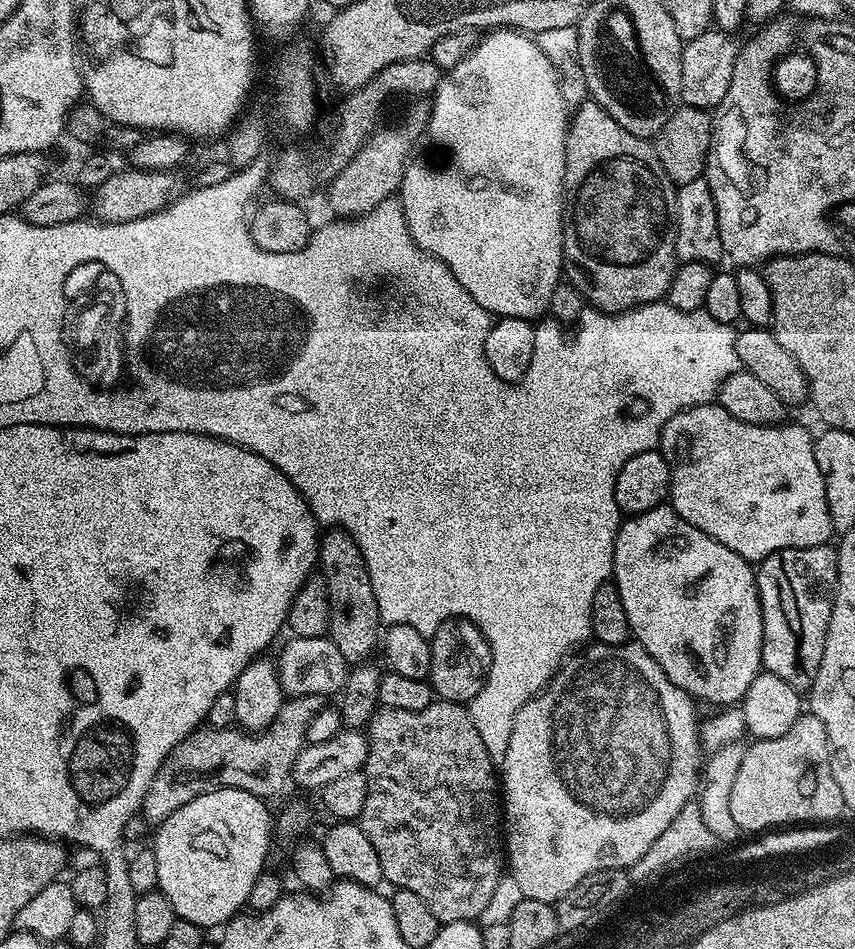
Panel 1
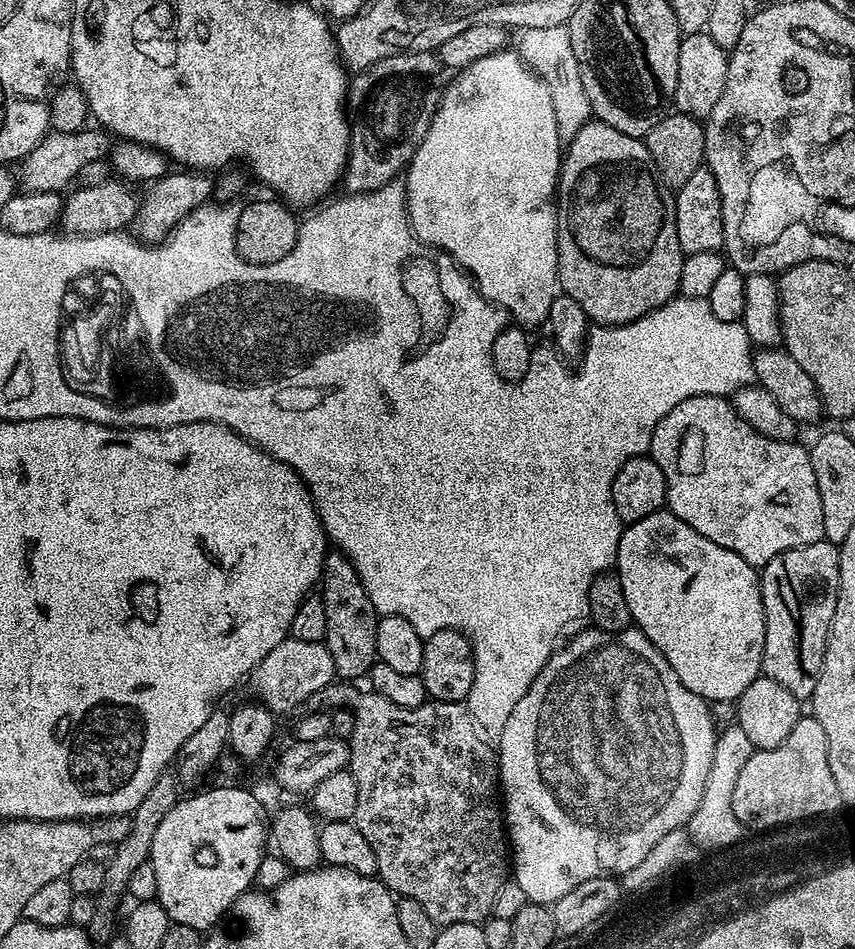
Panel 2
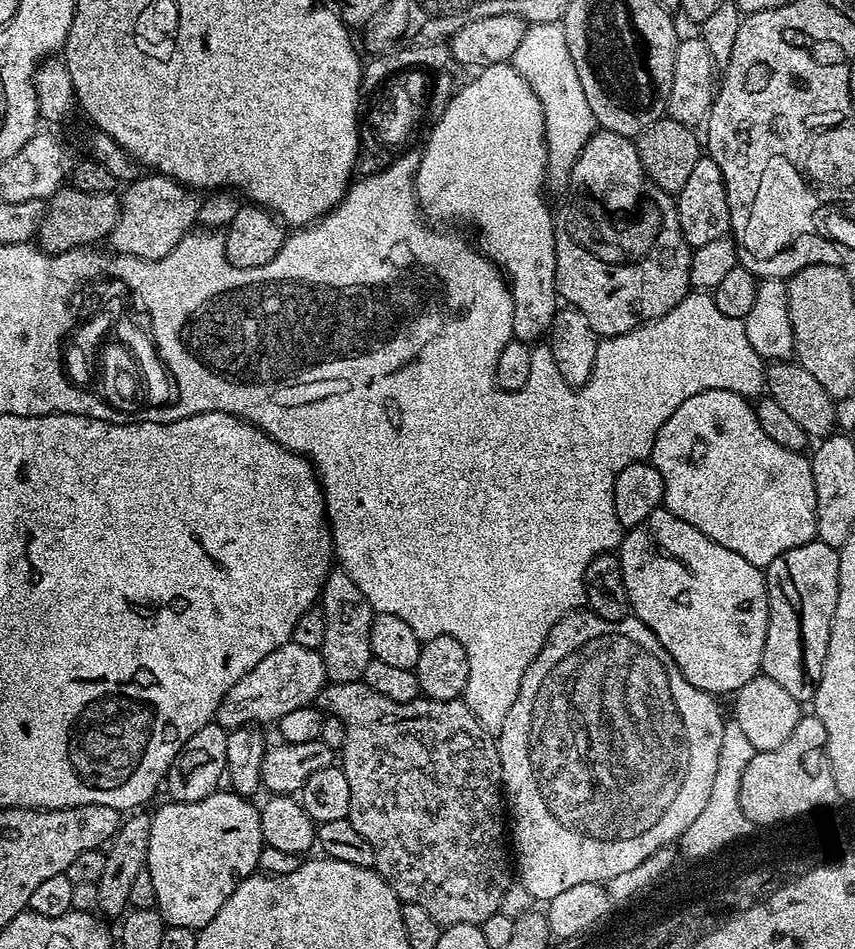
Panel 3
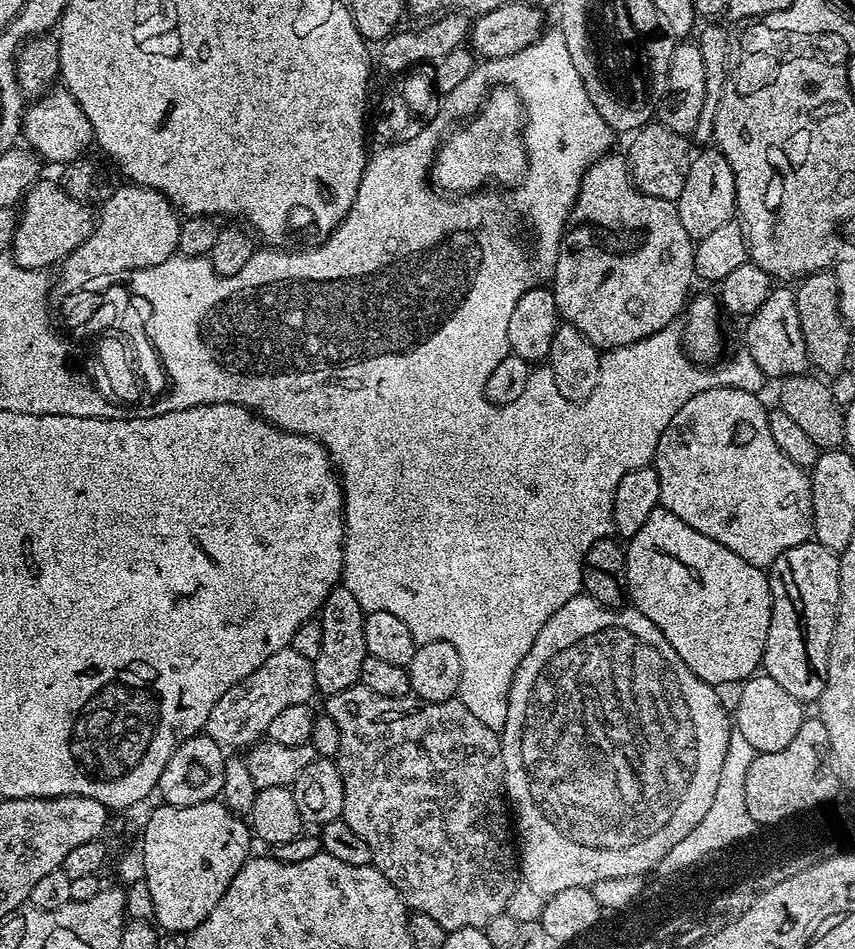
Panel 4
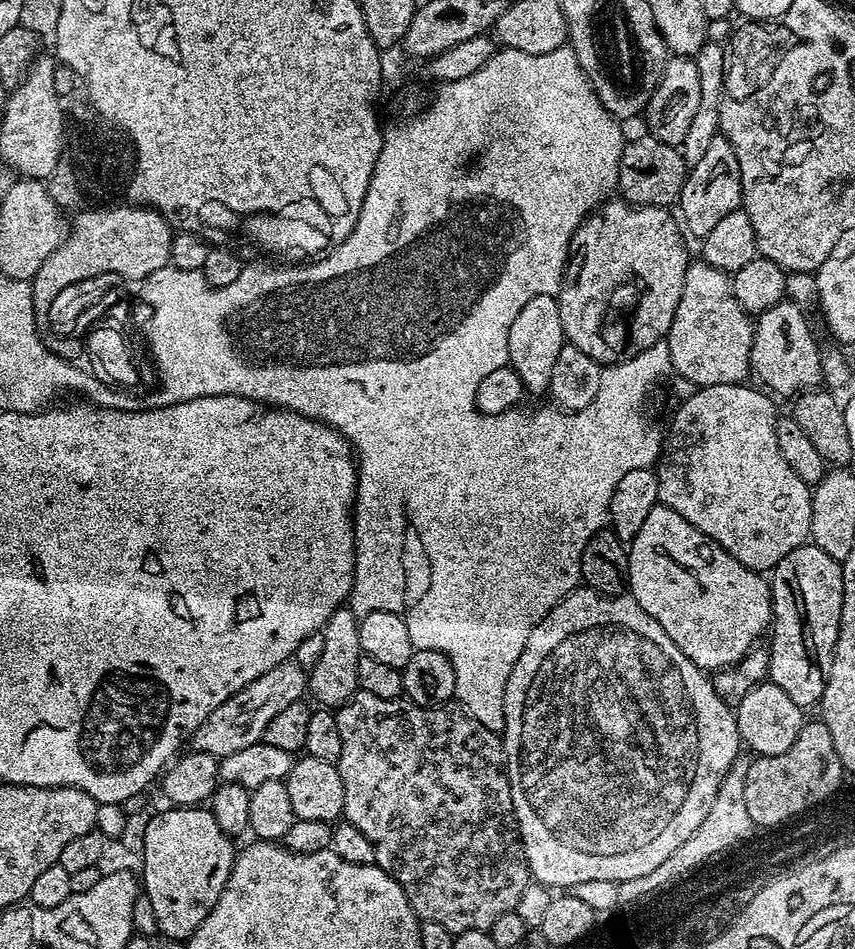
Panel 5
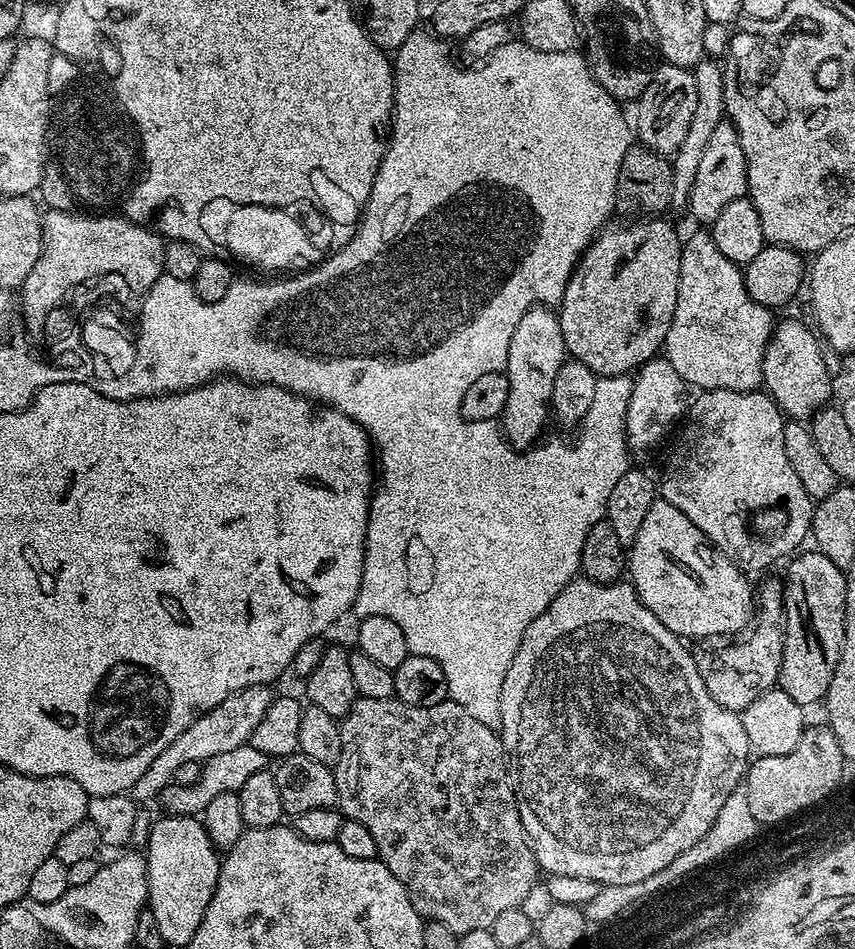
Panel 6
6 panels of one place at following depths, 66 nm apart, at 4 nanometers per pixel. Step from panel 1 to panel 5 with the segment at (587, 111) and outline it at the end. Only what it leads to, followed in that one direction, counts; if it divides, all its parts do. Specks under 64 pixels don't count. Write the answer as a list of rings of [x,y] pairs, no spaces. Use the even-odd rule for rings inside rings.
[[[609,198],[580,223],[578,230],[572,236],[568,247],[568,263],[564,266],[564,280],[560,283],[560,290],[556,296],[558,314],[562,314],[562,330],[565,341],[578,346],[578,350],[582,350],[582,354],[590,354],[590,358],[594,358],[602,366],[617,364],[619,360],[628,360],[642,350],[661,343],[667,337],[670,326],[674,322],[674,310],[678,310],[678,298],[682,298],[682,286],[686,282],[690,255],[688,256],[688,248],[684,245],[685,233],[682,231],[681,221],[675,215],[672,217],[670,213],[668,208],[637,206],[629,204],[623,198]]]

